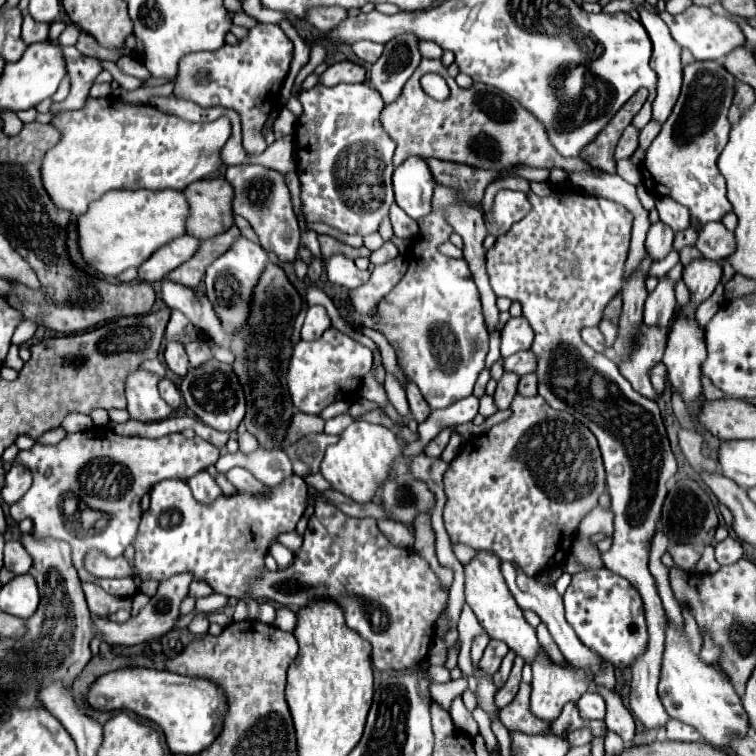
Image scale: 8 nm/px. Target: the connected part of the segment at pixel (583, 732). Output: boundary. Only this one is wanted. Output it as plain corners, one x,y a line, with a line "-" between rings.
581,728
567,734
567,740
571,746
583,746
593,740
593,732
588,728

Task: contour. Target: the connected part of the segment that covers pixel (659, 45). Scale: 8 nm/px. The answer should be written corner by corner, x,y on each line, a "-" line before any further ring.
639,10
639,14
641,24
653,42
651,68
657,74
657,98
653,100
651,120
661,124
671,116
681,92
681,46
671,38
667,24
659,18
659,14
651,14
647,10

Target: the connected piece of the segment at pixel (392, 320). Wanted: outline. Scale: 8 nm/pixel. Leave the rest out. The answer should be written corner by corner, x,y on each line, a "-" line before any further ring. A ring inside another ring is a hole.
435,186
433,210
419,220
421,234
411,248
405,276
379,300
377,312
363,320
365,328
377,330
389,340
401,370
417,384
431,410
447,408
453,402
471,396
489,350
489,332
479,306
479,290
471,278
467,262
463,258
443,256
437,250
437,246
453,234
453,228
443,214
443,208
453,202
465,204
457,198
455,190

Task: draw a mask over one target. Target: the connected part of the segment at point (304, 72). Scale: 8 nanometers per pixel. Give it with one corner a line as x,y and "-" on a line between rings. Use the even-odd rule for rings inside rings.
315,42
313,46
311,46
311,54
309,54
309,62
299,70
299,74
297,74
297,78
295,78
295,84
293,84
293,96
299,96
299,92
301,92
301,84
303,84
303,80
325,60
325,54
327,54
327,48
325,48
325,44
321,44
321,42

